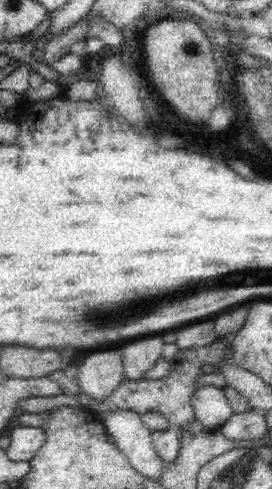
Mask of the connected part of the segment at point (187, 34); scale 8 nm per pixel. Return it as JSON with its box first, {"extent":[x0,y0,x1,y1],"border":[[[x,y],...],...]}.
{"extent":[143,19,219,122],"border":[[[163,19],[147,28],[143,40],[143,54],[147,55],[145,61],[149,67],[151,83],[157,87],[161,98],[171,104],[175,112],[189,120],[189,122],[207,122],[213,109],[219,106],[219,74],[217,64],[213,57],[211,45],[213,40],[208,38],[200,24],[193,20]]]}

